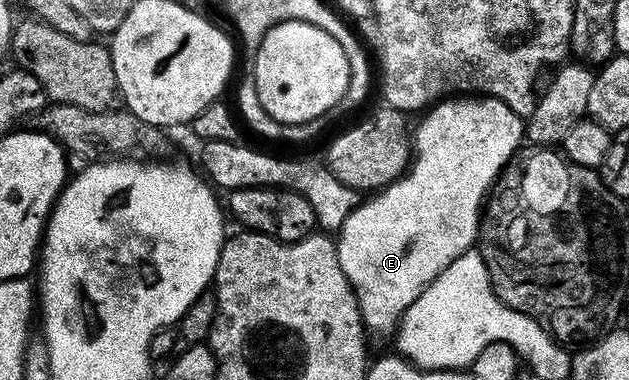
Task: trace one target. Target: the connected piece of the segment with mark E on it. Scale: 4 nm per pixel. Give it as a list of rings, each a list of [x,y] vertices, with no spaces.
[[[448,97],[437,102],[424,117],[420,123],[421,139],[414,143],[414,162],[406,174],[373,194],[376,196],[372,200],[369,198],[354,208],[338,230],[340,239],[335,240],[342,273],[346,273],[349,285],[356,292],[360,316],[369,332],[395,332],[407,307],[459,255],[473,250],[480,233],[482,208],[500,172],[526,135],[525,120],[502,100],[491,97]]]

